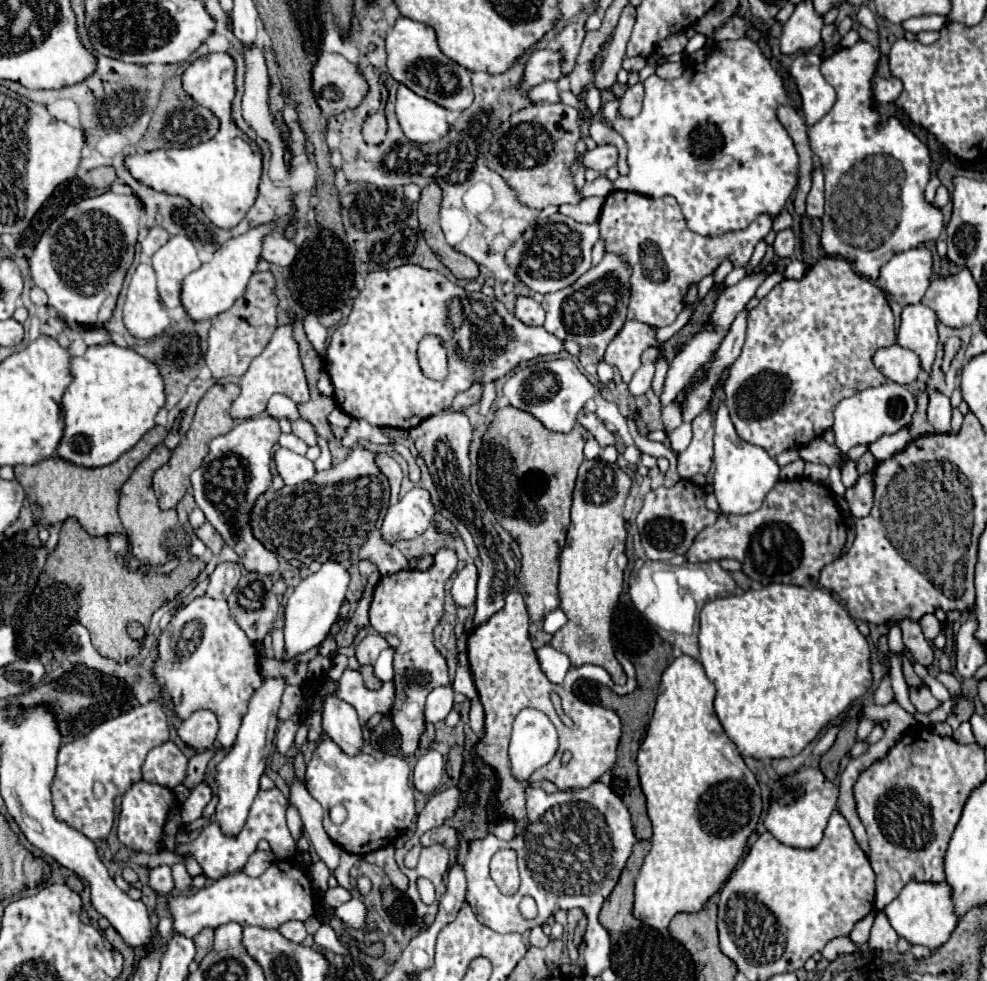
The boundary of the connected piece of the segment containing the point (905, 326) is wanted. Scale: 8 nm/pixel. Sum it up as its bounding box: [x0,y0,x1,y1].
[898,304,938,372]

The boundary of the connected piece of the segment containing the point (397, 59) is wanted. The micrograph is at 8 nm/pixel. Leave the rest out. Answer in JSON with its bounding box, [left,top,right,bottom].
[386,18,474,112]

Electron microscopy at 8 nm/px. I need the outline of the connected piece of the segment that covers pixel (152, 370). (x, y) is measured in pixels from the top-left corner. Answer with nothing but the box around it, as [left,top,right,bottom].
[58,342,166,466]

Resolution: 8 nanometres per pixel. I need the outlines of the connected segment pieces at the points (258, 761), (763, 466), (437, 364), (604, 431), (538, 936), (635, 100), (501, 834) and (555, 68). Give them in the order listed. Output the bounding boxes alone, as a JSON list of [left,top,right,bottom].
[[216,678,286,838],[714,404,778,514],[418,334,448,380],[578,410,616,446],[530,926,550,948],[620,82,644,118],[490,820,514,840],[522,50,562,88]]

